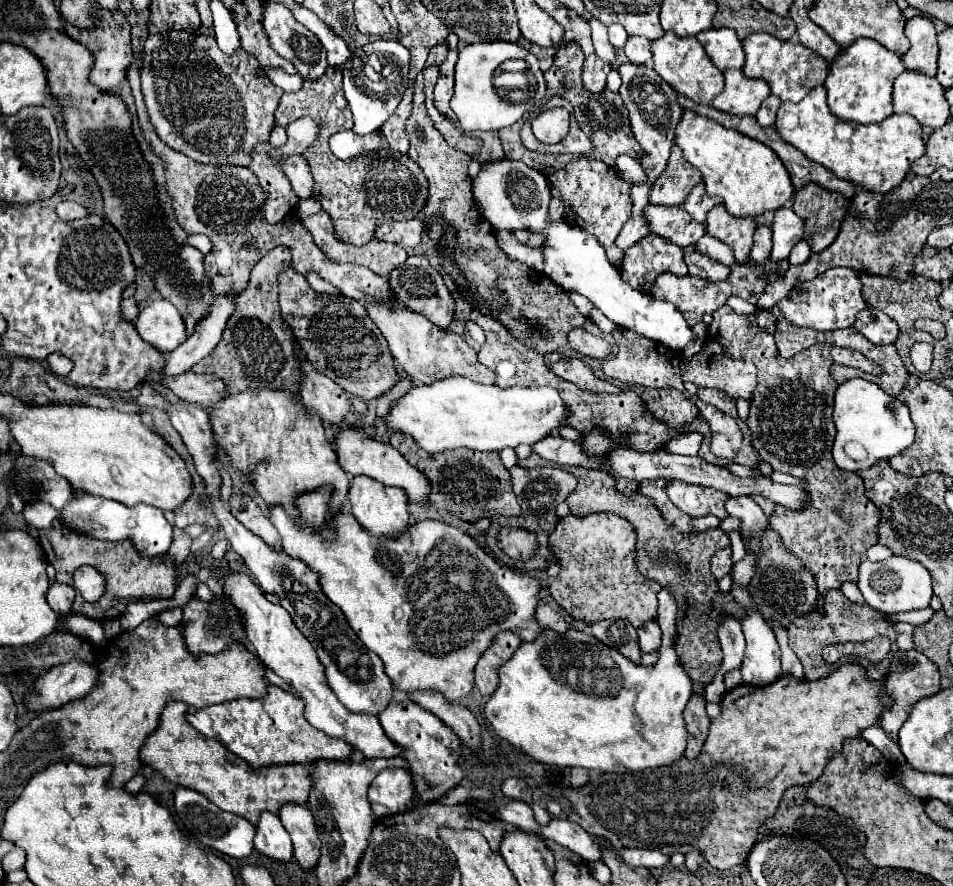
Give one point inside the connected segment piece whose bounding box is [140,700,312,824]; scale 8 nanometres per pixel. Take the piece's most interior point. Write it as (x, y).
(179, 752)

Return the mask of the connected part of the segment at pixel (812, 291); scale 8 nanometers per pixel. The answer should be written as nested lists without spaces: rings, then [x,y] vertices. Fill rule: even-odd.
[[[830,268],[824,274],[820,274],[818,278],[810,280],[806,284],[798,284],[798,288],[794,288],[794,292],[790,292],[790,296],[782,298],[776,306],[782,312],[782,316],[786,316],[786,320],[790,320],[790,324],[806,326],[806,328],[820,330],[820,332],[850,328],[854,324],[858,312],[870,308],[862,294],[860,272],[854,268]]]

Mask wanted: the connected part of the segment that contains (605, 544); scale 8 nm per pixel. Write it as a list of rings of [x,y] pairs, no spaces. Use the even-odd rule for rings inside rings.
[[[590,514],[590,516],[564,516],[560,518],[556,530],[550,536],[552,552],[560,558],[562,568],[556,580],[550,584],[552,598],[574,618],[582,620],[586,624],[594,624],[598,620],[606,618],[624,618],[634,628],[644,626],[648,620],[654,620],[658,616],[658,598],[660,584],[646,578],[642,572],[638,572],[638,558],[636,558],[636,532],[628,524],[628,520],[618,518],[616,514]]]

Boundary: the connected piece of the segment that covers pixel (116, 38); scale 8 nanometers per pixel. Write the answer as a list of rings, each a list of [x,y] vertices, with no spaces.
[[[100,8],[100,26],[98,28],[80,30],[72,24],[66,24],[66,34],[72,40],[84,44],[92,52],[94,68],[90,72],[90,82],[94,86],[98,86],[100,90],[112,90],[112,88],[118,88],[126,80],[126,66],[130,64],[134,54],[132,54],[132,46],[130,46],[130,24],[120,10],[110,12],[110,10]]]

